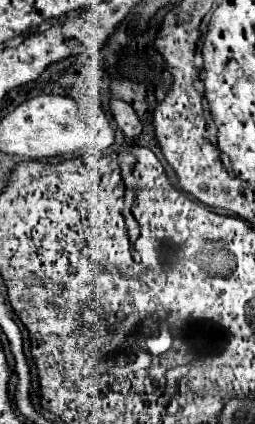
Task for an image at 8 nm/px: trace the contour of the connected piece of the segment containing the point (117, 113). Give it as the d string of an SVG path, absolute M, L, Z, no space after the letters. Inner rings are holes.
M113 99L111 101L111 111L113 111L113 119L115 119L117 127L125 133L125 137L133 139L133 137L141 135L143 125L141 125L135 109L129 103L125 103L121 99Z

